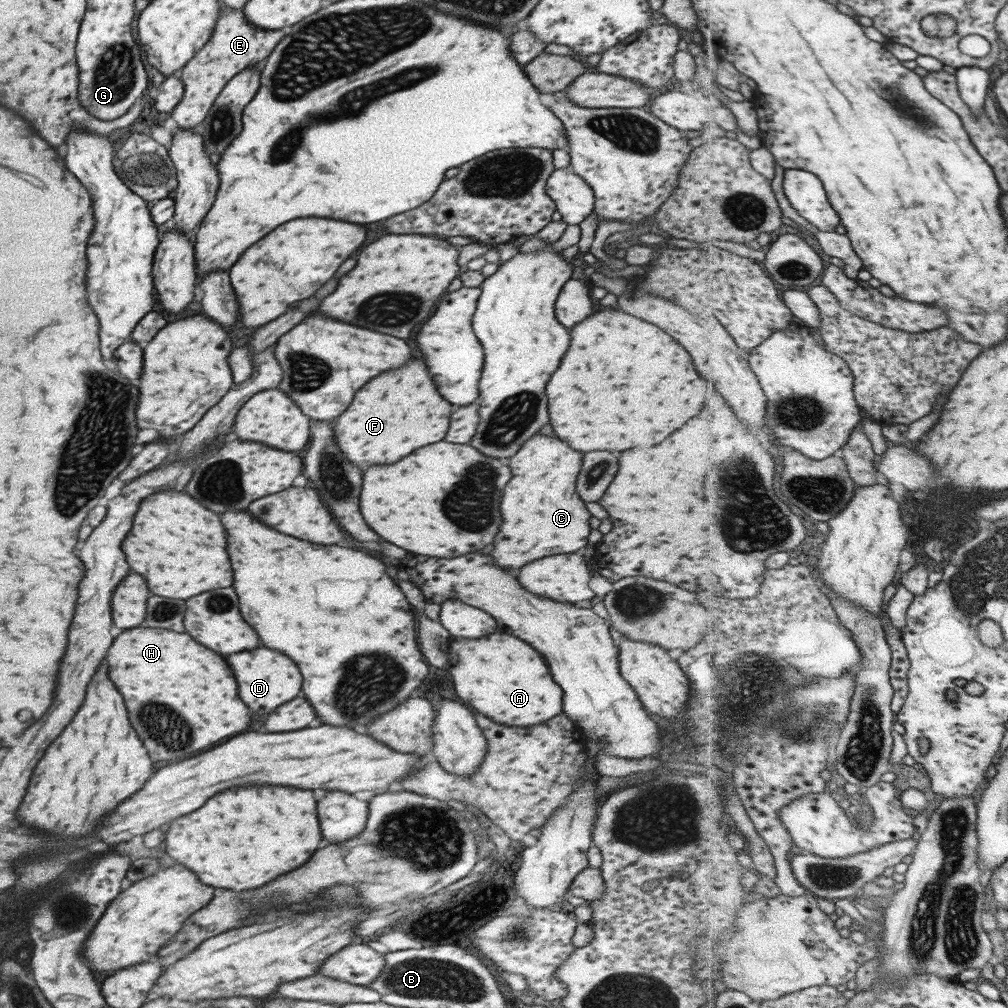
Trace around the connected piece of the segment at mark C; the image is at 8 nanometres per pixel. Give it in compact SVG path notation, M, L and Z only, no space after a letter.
M533 436L505 463L511 478L501 493L501 526L493 540L491 562L503 570L513 570L549 554L569 554L585 547L591 515L583 500L577 498L575 486L581 454L569 450L557 438Z

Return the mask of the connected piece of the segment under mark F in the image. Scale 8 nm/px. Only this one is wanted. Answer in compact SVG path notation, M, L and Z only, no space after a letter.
M417 358L417 360L411 360L409 364L405 364L405 368L397 368L393 372L383 372L375 380L369 380L369 384L365 384L365 388L359 388L355 392L353 402L343 412L343 416L339 415L334 420L333 438L335 438L335 444L337 444L339 452L343 454L343 458L357 468L393 464L421 446L443 440L452 411L451 404L441 400L441 396L437 396L437 390L433 388L433 382L427 374L425 364L421 362L421 358Z

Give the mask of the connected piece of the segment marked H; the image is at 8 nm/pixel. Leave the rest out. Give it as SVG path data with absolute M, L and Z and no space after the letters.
M163 628L125 630L111 642L105 662L107 678L121 694L127 708L127 720L147 748L151 762L181 762L193 758L195 752L213 748L213 744L243 732L249 724L249 710L241 700L237 700L237 684L233 674L227 670L225 660L191 640L187 634L177 634Z

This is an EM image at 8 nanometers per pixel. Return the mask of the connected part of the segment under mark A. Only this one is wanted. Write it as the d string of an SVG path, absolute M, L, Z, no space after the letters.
M489 634L481 640L449 638L449 675L457 696L467 707L495 724L503 726L535 726L561 712L561 688L551 680L541 656L507 634Z

